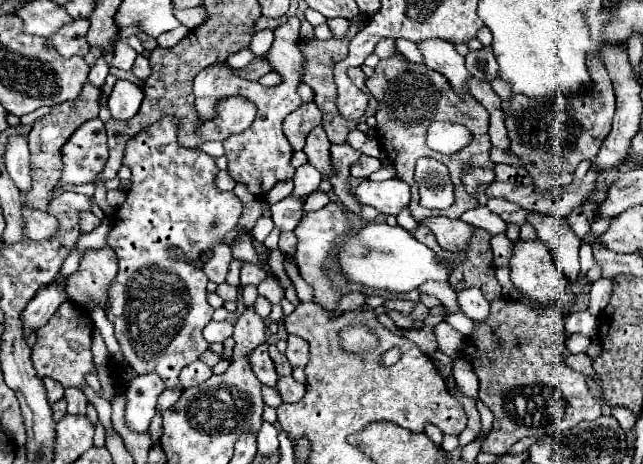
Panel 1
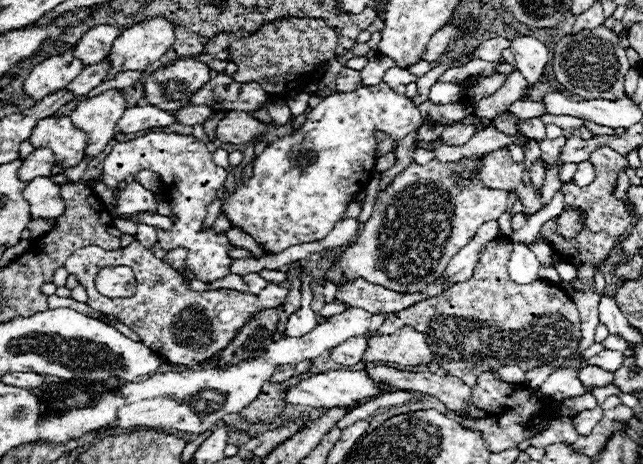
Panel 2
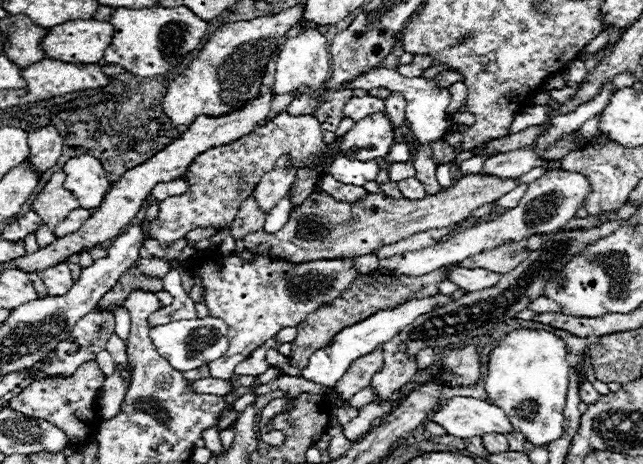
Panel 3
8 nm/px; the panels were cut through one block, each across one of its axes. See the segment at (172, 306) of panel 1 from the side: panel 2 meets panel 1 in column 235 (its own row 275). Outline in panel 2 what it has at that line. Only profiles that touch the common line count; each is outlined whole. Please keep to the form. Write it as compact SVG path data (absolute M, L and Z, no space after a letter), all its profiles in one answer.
M150 132L146 136L128 140L128 142L118 142L116 146L112 146L112 152L106 156L104 160L104 172L102 172L102 182L108 188L118 188L118 184L142 170L150 170L156 172L166 188L166 196L168 196L168 206L172 210L172 214L176 216L172 220L172 230L162 230L156 228L156 236L158 236L158 244L164 252L170 252L174 248L184 248L188 252L186 256L186 268L196 276L196 280L210 284L214 280L220 280L224 276L230 274L230 266L234 262L234 258L228 256L228 252L234 248L226 236L226 232L214 232L214 228L204 228L204 218L206 218L206 208L216 200L216 192L224 186L224 180L228 176L228 172L220 166L216 166L212 162L212 152L208 152L206 144L194 136L182 136L182 134L166 134L166 132Z

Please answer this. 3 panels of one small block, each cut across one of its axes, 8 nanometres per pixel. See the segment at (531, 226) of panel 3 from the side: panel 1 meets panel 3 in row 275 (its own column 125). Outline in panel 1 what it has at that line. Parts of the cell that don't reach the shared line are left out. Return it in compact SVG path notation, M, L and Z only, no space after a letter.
M142 374L128 382L126 386L126 410L124 420L132 432L146 432L150 420L156 414L156 398L164 390L164 384L156 374Z

